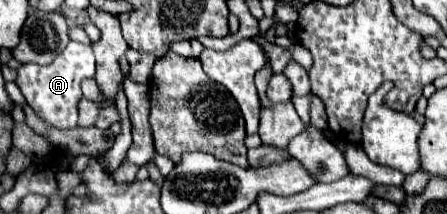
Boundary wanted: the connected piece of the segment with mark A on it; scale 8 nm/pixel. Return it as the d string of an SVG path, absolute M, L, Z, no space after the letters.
M70 42L62 54L56 56L56 60L48 66L40 64L22 64L18 68L18 88L22 90L26 102L34 108L34 112L46 120L48 124L60 128L60 130L70 130L78 126L78 102L82 98L80 82L84 78L94 78L94 54L90 46Z

